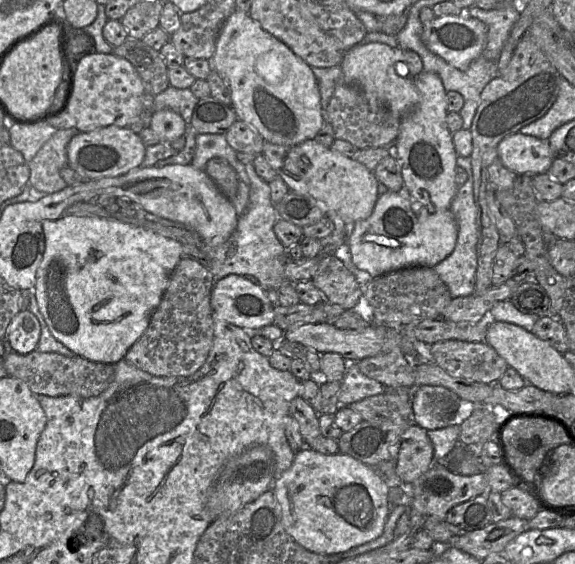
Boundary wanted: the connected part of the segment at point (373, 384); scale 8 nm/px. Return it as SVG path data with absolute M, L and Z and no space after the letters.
M350 362L338 392L339 406L348 406L370 396L385 393L387 387L363 374L358 362Z

